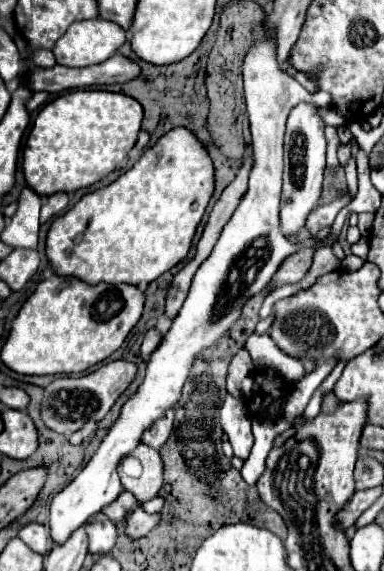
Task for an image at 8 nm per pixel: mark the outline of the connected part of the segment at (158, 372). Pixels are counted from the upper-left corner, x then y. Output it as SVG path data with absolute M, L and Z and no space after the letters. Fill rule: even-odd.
M265 18L259 22L259 26L253 28L253 44L243 60L243 82L245 82L245 100L247 100L247 114L249 114L249 122L251 122L251 134L253 134L253 168L249 174L249 188L241 200L241 204L237 206L233 218L229 220L229 224L223 228L223 234L219 236L211 256L203 262L203 266L197 270L189 296L181 308L181 312L177 314L177 318L173 320L171 330L165 334L161 346L151 354L149 362L147 362L147 374L143 384L139 386L139 390L125 402L119 420L111 426L111 430L107 432L107 436L103 438L99 450L93 454L93 458L87 462L87 466L75 476L75 480L71 484L67 484L51 502L51 540L53 544L63 544L67 542L67 538L89 518L95 514L95 500L97 500L97 490L101 490L101 484L109 484L109 476L117 476L117 464L123 456L127 456L141 440L143 430L147 430L147 426L151 426L151 422L155 422L159 416L163 416L163 412L167 408L173 408L179 400L181 388L189 376L189 368L193 364L193 358L207 346L215 344L239 318L243 304L257 294L261 288L265 288L273 274L277 272L279 264L291 254L291 252L299 252L307 246L315 246L321 248L327 238L323 242L317 240L305 240L301 246L291 244L283 232L281 232L281 224L279 224L279 196L281 196L281 174L283 174L283 134L285 134L285 122L287 116L291 112L293 106L297 106L299 102L315 102L319 106L329 106L331 108L331 96L327 92L317 92L317 94L307 94L307 90L287 72L279 66L277 62L277 44L275 44L275 34L271 28L265 26Z

